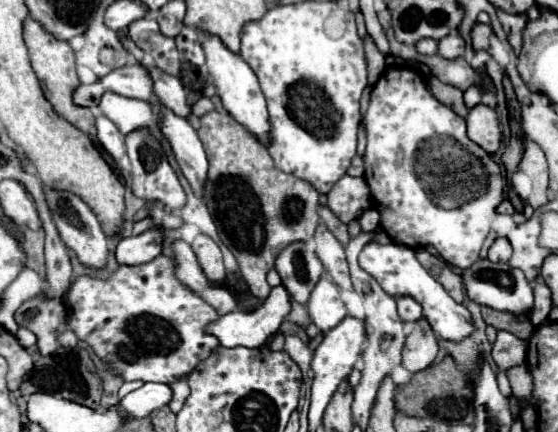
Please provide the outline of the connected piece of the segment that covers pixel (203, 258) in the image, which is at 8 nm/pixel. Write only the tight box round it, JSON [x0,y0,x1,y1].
[191,235,225,283]

